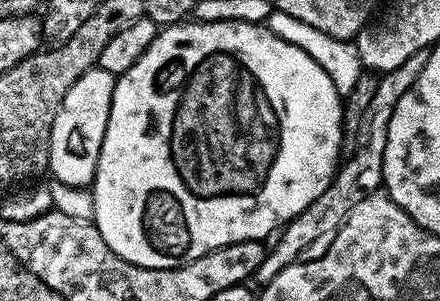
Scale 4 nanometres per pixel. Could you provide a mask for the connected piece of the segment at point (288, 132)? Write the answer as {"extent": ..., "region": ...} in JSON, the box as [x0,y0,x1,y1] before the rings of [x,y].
{"extent":[91,20,342,270],"region":[[[186,20],[180,26],[166,26],[147,48],[147,52],[139,56],[137,63],[127,73],[117,78],[117,87],[111,100],[111,116],[107,120],[103,148],[99,152],[97,171],[91,183],[93,195],[91,221],[111,248],[111,252],[115,252],[131,264],[152,270],[163,268],[173,270],[177,265],[172,256],[149,250],[149,242],[141,238],[141,202],[145,202],[145,194],[149,194],[149,190],[173,190],[173,194],[181,198],[185,206],[185,214],[189,214],[189,227],[193,229],[191,248],[187,248],[189,262],[194,262],[199,256],[223,248],[232,242],[255,242],[268,239],[269,233],[272,235],[278,228],[284,227],[286,222],[299,216],[299,212],[303,212],[303,208],[307,208],[311,200],[319,200],[319,196],[323,196],[325,189],[333,183],[333,176],[339,169],[339,159],[342,157],[342,105],[342,95],[337,93],[331,76],[323,72],[319,63],[311,60],[311,56],[303,52],[303,48],[295,48],[295,44],[287,44],[287,40],[272,34],[268,25],[255,22]]]}

